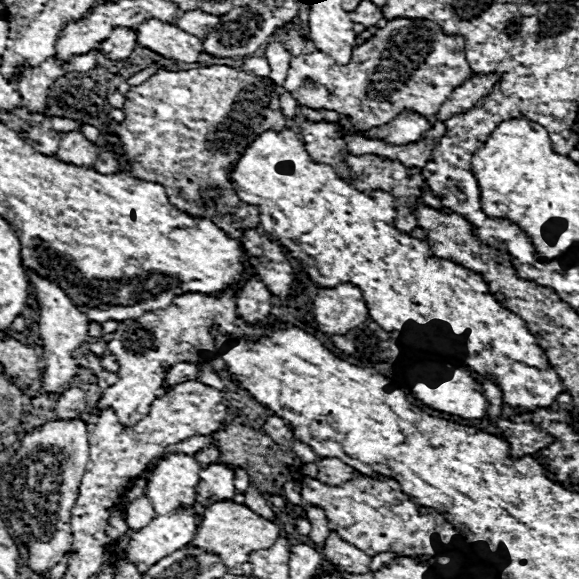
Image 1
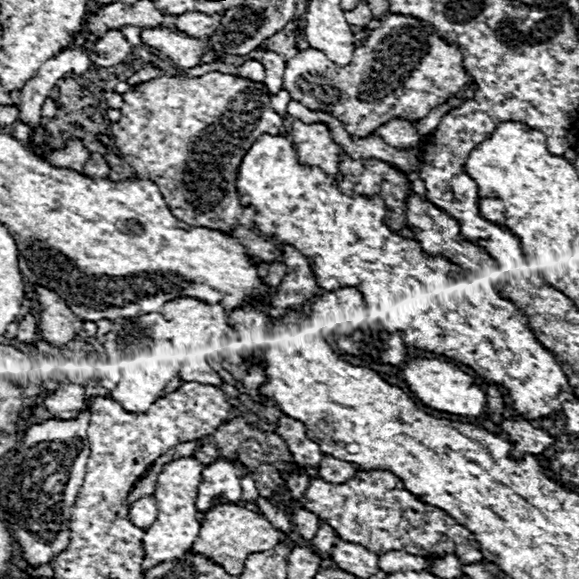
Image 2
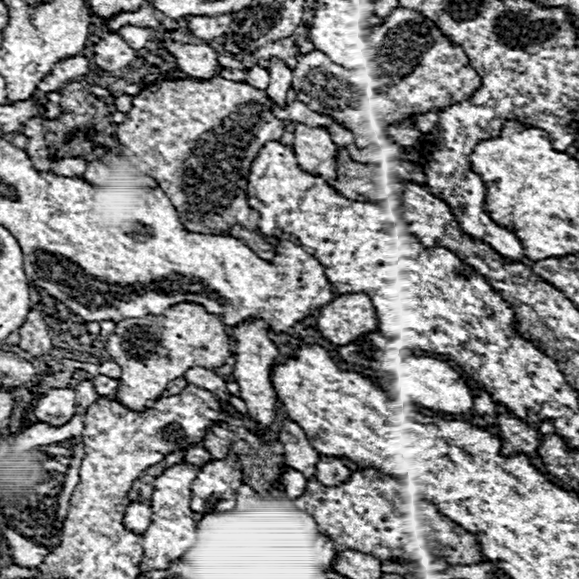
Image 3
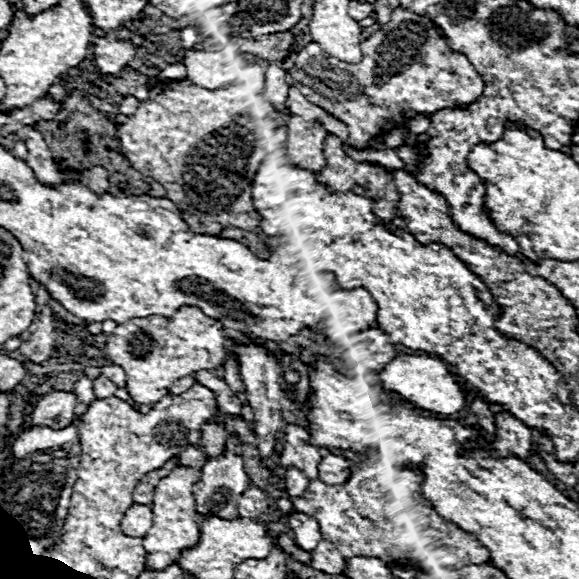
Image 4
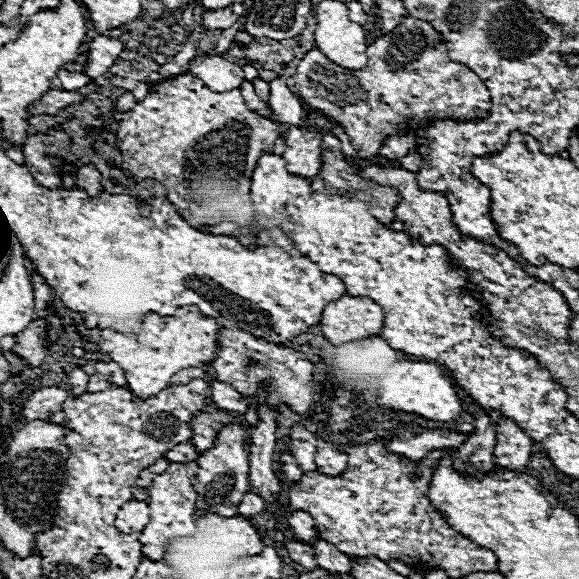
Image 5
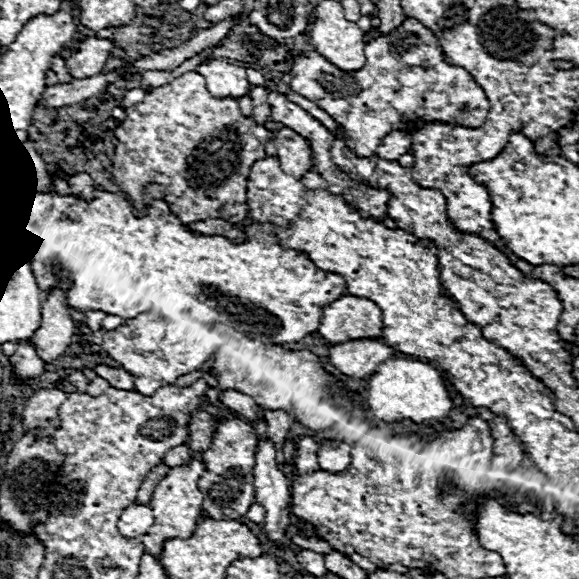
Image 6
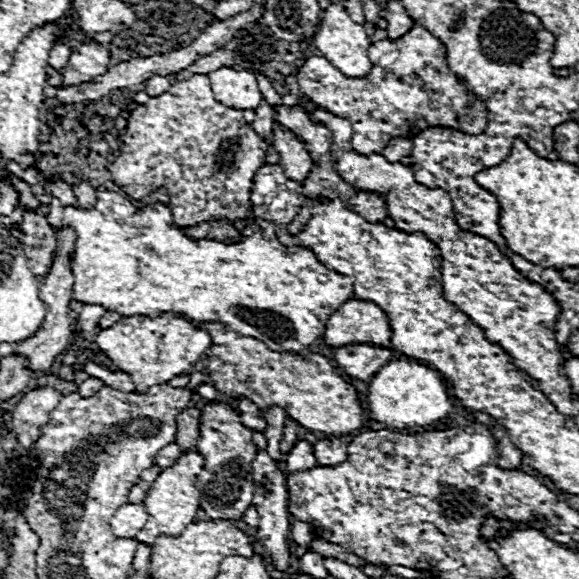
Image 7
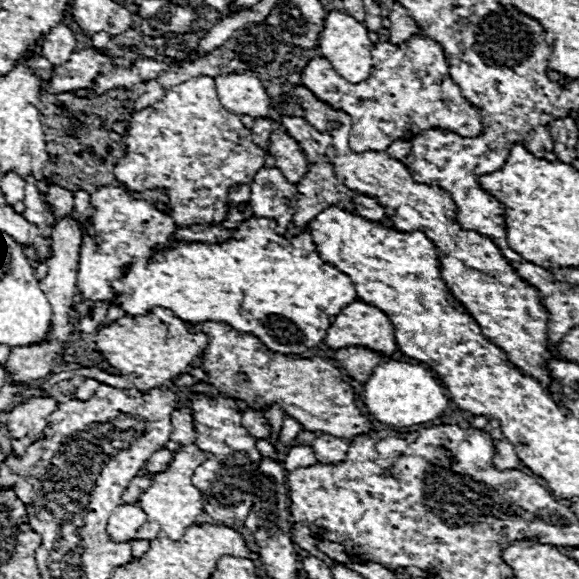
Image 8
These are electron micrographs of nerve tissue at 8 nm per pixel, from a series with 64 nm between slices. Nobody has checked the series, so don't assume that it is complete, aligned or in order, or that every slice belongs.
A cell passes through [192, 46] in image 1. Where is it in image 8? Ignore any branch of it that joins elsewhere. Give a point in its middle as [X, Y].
[242, 94]

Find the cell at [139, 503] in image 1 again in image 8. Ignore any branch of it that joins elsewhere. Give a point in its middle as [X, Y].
[123, 524]

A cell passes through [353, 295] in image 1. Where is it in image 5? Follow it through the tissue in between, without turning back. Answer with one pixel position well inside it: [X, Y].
[352, 318]

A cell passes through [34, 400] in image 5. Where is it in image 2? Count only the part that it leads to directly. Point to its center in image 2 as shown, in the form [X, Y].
[69, 401]

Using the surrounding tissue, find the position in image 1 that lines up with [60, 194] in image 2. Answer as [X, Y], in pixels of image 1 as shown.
[64, 193]

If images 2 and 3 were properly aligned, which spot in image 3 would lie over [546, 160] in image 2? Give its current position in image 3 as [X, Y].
[550, 155]

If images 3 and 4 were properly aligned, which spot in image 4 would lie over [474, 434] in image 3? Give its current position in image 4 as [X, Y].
[471, 433]

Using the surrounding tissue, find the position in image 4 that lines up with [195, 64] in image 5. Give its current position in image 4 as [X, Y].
[198, 69]

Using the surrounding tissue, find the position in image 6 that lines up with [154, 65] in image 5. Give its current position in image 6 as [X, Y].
[150, 63]

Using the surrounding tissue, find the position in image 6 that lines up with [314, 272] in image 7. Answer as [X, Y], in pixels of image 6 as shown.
[310, 270]

